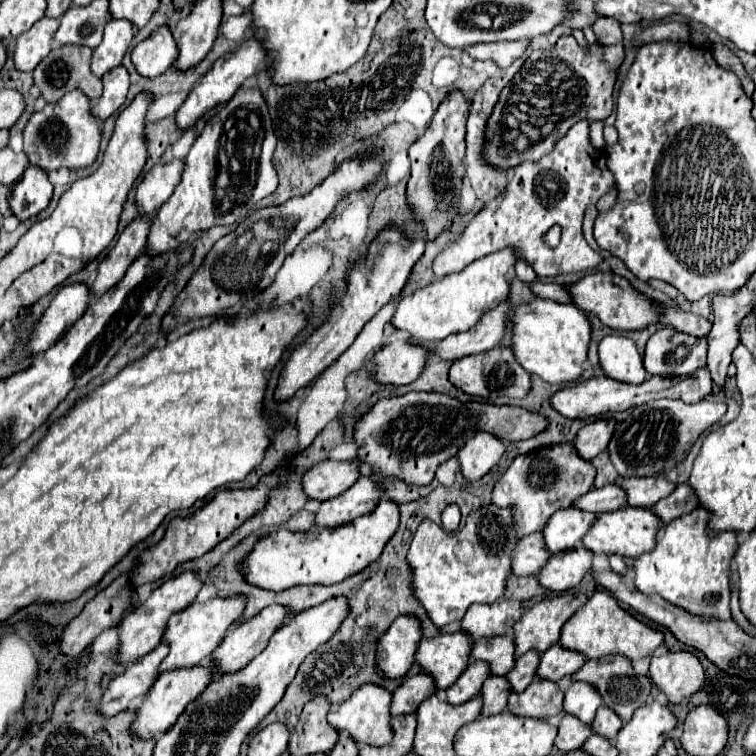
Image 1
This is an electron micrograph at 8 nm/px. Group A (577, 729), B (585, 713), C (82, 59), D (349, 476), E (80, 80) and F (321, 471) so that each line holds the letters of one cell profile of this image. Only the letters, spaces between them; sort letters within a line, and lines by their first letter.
A
B
C E
D F

